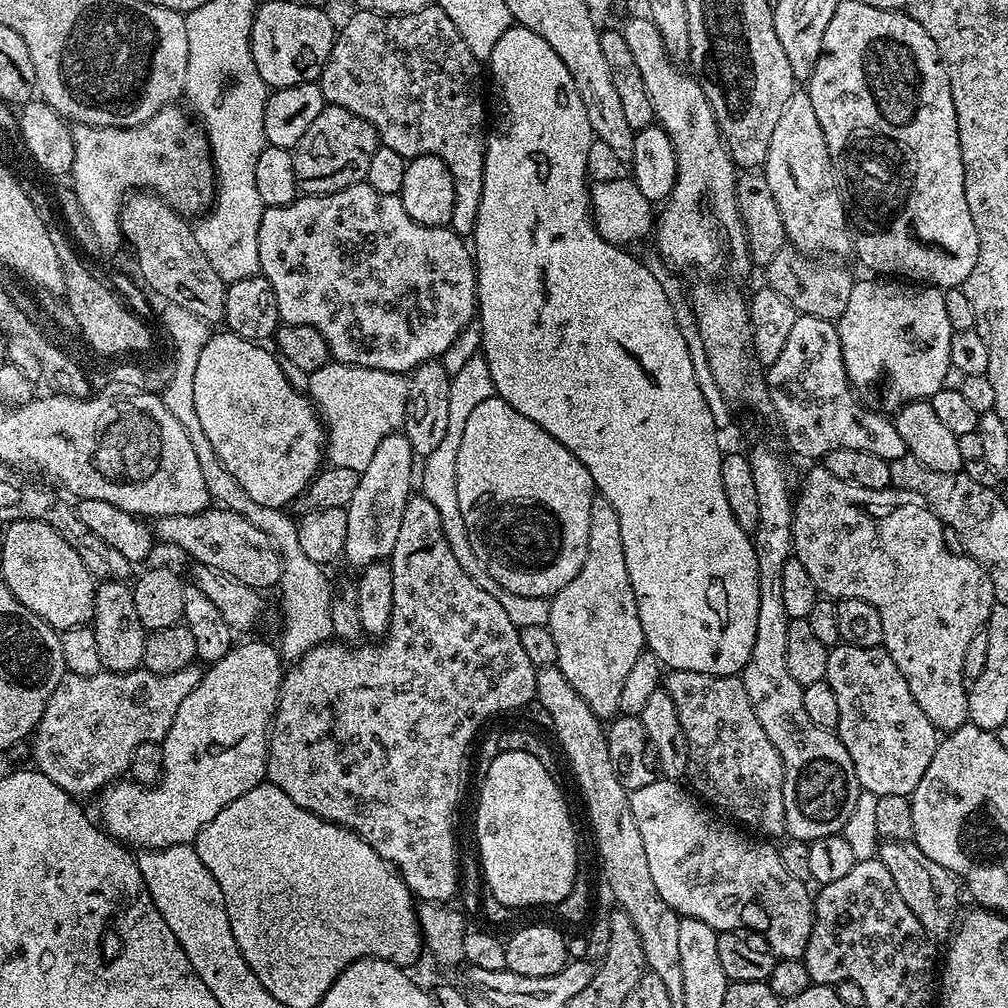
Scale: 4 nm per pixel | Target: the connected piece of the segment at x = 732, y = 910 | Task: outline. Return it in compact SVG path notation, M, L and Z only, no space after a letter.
M653 778L650 786L629 792L628 797L634 822L638 822L638 834L642 834L642 846L646 849L646 863L650 865L654 886L658 886L658 894L662 894L675 912L681 917L698 918L717 933L753 928L764 935L763 943L773 956L781 960L803 957L814 922L814 896L811 891L808 893L809 885L805 881L794 878L794 874L782 866L780 853L768 845L771 843L725 822L715 811L705 807L683 783L675 780Z

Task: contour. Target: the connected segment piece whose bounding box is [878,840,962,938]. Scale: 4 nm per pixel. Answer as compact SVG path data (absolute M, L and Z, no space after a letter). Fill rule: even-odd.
M885 840L879 846L881 848L878 858L882 862L882 866L886 866L886 870L890 870L890 878L894 878L894 886L898 886L898 894L902 894L906 906L910 906L910 910L914 910L914 918L918 918L918 922L922 922L924 931L932 938L936 938L936 936L951 937L962 912L962 907L960 908L961 881L957 880L950 870L938 866L938 862L934 862L934 858L926 858L926 854L922 854L922 850L912 840Z

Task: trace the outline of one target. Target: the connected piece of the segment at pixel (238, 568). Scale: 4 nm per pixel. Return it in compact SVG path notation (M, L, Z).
M209 506L203 512L187 516L186 514L166 514L154 520L154 536L164 544L173 544L181 548L196 564L218 570L227 576L246 582L246 586L257 590L275 589L280 583L280 556L272 540L254 522L242 518L219 506Z

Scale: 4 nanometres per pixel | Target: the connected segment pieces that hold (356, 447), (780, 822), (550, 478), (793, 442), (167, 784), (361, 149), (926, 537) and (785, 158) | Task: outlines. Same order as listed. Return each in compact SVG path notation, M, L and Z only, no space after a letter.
M329 362L318 370L307 373L307 395L310 397L325 429L326 460L333 468L346 466L346 470L362 473L370 466L370 458L374 458L374 450L378 450L378 442L391 432L397 431L404 423L406 402L408 401L408 381L399 372L386 370L370 370L349 364Z
M673 668L663 677L662 687L670 694L670 698L674 698L674 707L678 709L682 730L686 730L686 742L690 742L690 766L686 780L691 791L705 805L723 813L729 821L764 838L783 837L785 830L782 758L778 750L774 750L774 742L766 738L766 730L762 730L762 722L758 722L758 714L754 714L754 706L750 702L750 694L746 694L743 679L739 675L711 676L698 674L694 670Z
M498 395L487 398L475 406L466 421L462 433L462 446L458 446L458 510L462 510L464 520L476 520L480 516L480 508L484 504L492 504L492 500L516 500L516 496L536 496L536 500L544 500L544 504L552 504L556 512L560 512L560 520L564 520L564 552L560 552L560 560L556 564L546 566L545 572L500 572L500 564L488 564L486 570L502 590L510 590L510 594L519 594L522 598L542 598L548 600L558 595L582 570L586 563L586 550L590 547L590 502L594 495L594 485L590 470L562 442L558 442L542 426L538 426L530 418L518 414L514 406L510 406Z
M797 315L786 347L778 354L778 362L767 365L766 379L775 419L780 419L784 440L798 455L823 458L830 450L870 450L870 454L878 454L878 458L888 461L908 455L906 442L902 442L902 434L898 434L895 423L887 415L861 404L852 391L842 360L840 329L833 321Z
M252 640L249 644L237 643L221 660L207 665L198 686L194 686L194 690L186 694L182 706L178 706L178 714L174 714L174 722L170 722L170 730L164 736L164 773L160 775L159 785L145 786L121 778L103 789L99 797L99 819L104 831L113 840L136 850L192 844L203 828L226 805L234 802L234 798L242 798L246 790L254 790L254 786L265 783L268 734L280 697L280 682L285 673L280 664L282 657L273 645L271 648L260 640Z
M327 105L306 129L306 134L302 134L302 142L291 149L299 191L310 196L325 196L346 190L346 186L365 183L374 150L379 147L378 134L366 118L342 110L342 106Z
M822 466L810 469L800 484L800 492L798 488L795 493L792 505L792 529L794 530L792 539L794 559L802 562L802 566L810 573L810 579L813 580L816 591L821 597L831 598L835 601L846 598L862 598L862 602L870 602L870 606L874 606L874 610L878 610L878 614L882 618L883 647L892 653L898 670L902 670L902 678L906 678L906 682L910 686L910 694L914 694L914 702L918 702L918 706L922 706L922 714L926 714L926 718L930 718L937 733L947 734L969 723L968 688L964 679L962 662L966 658L966 646L970 646L974 634L978 634L987 625L990 610L996 605L994 586L983 566L967 554L959 556L950 554L950 550L946 550L944 525L913 492L903 492L900 488L891 486L886 490L866 490L866 486L858 486L852 480L834 478L834 474L830 474L830 470L826 470Z
M807 91L793 92L790 102L786 102L786 110L782 110L778 126L774 126L762 171L770 182L774 202L778 202L782 210L787 243L791 247L805 254L844 252L847 248L849 251L850 216L846 211L846 200Z

